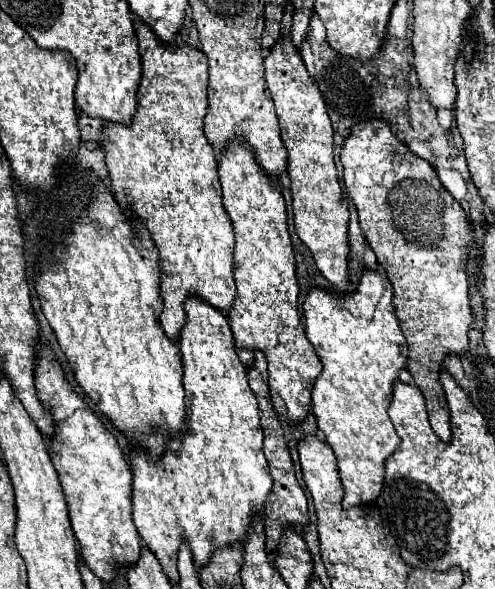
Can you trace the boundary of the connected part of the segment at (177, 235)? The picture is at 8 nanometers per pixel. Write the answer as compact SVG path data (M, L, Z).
M138 16L132 18L134 20L134 28L136 28L136 36L138 36L138 44L140 44L140 56L142 56L142 80L138 86L138 106L136 106L136 114L132 116L132 122L128 126L122 124L104 124L102 126L102 148L106 152L106 168L108 168L108 176L110 176L110 188L114 194L132 194L136 198L136 206L124 206L124 208L132 208L132 210L140 210L140 214L136 214L138 218L142 218L152 234L152 240L158 248L158 268L160 268L160 290L162 290L162 314L160 314L160 322L162 328L166 332L166 336L170 340L178 340L178 332L186 322L186 314L184 314L184 298L188 296L200 296L204 302L216 306L220 312L228 314L228 310L234 304L234 296L236 296L236 286L234 286L234 274L232 274L232 254L234 254L234 232L232 232L232 222L222 206L222 188L218 182L218 170L216 170L216 156L214 156L214 148L212 144L208 144L206 136L204 136L204 116L206 116L206 88L208 88L208 60L206 56L198 50L192 48L188 44L176 46L176 44L164 44L158 40L158 36L152 32L152 28L148 28L148 24L144 24Z

